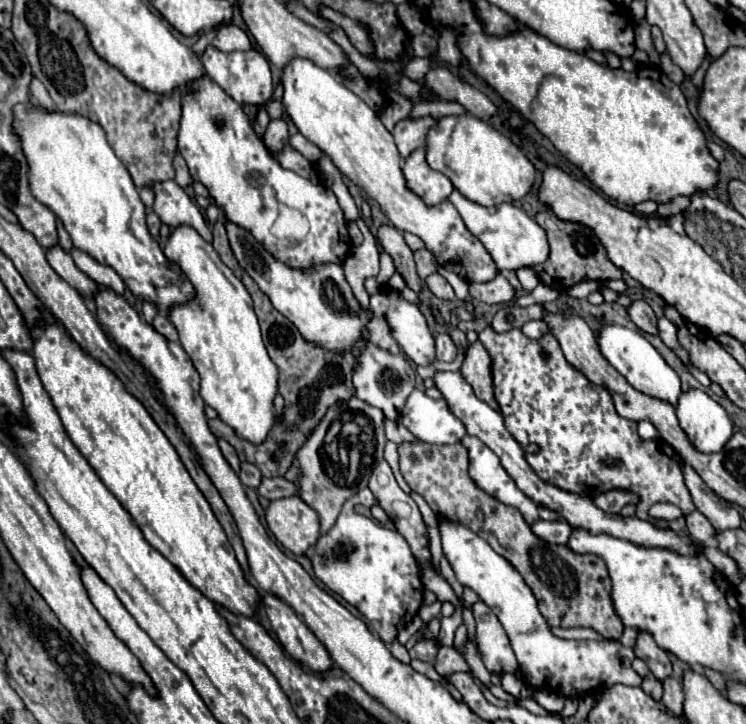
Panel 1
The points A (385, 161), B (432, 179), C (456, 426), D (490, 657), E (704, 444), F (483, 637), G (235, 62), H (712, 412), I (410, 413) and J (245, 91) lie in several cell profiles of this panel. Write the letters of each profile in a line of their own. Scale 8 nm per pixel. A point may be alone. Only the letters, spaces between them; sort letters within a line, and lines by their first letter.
A
B
C I
D F
E H
G J

